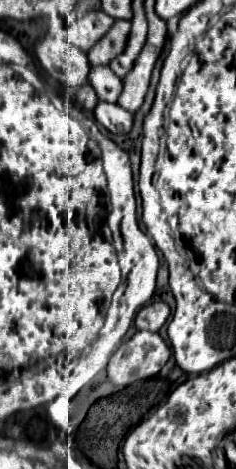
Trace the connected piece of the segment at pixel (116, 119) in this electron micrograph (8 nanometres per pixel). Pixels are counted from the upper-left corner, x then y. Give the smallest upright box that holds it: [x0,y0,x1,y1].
[94,101,132,133]

